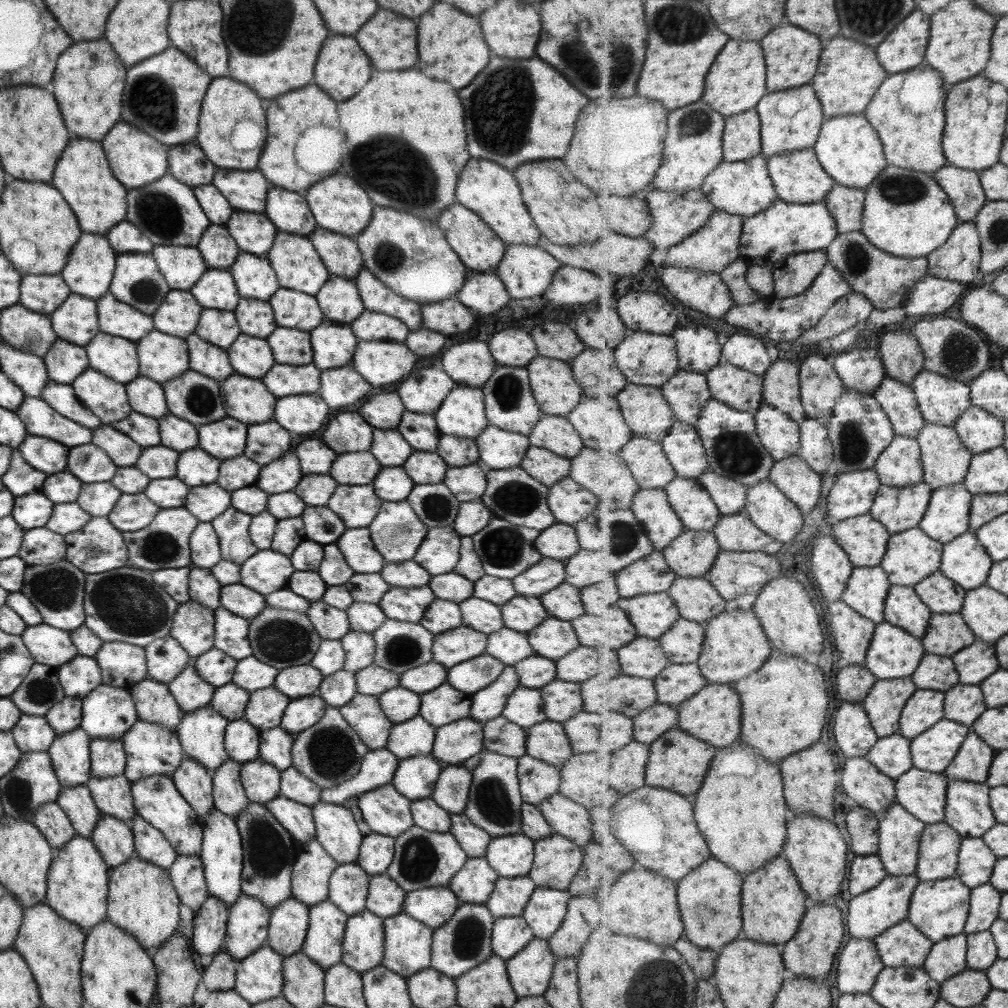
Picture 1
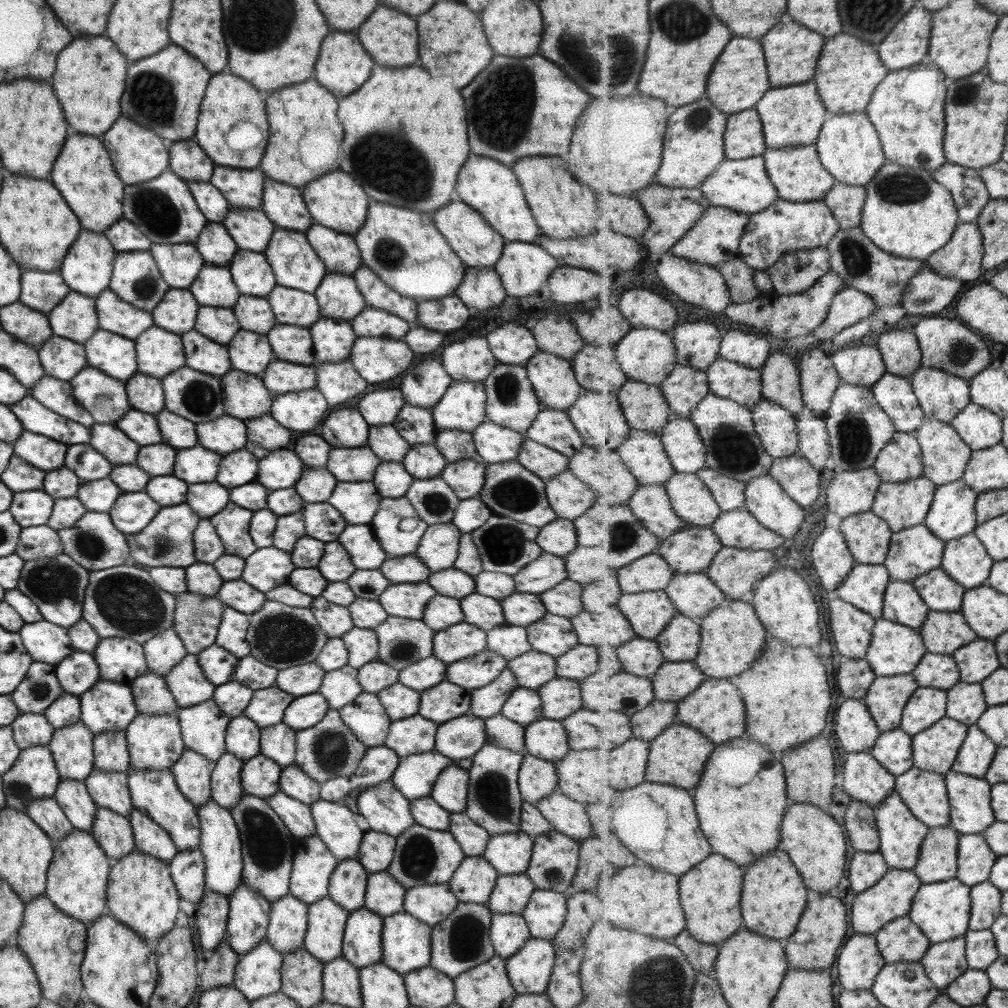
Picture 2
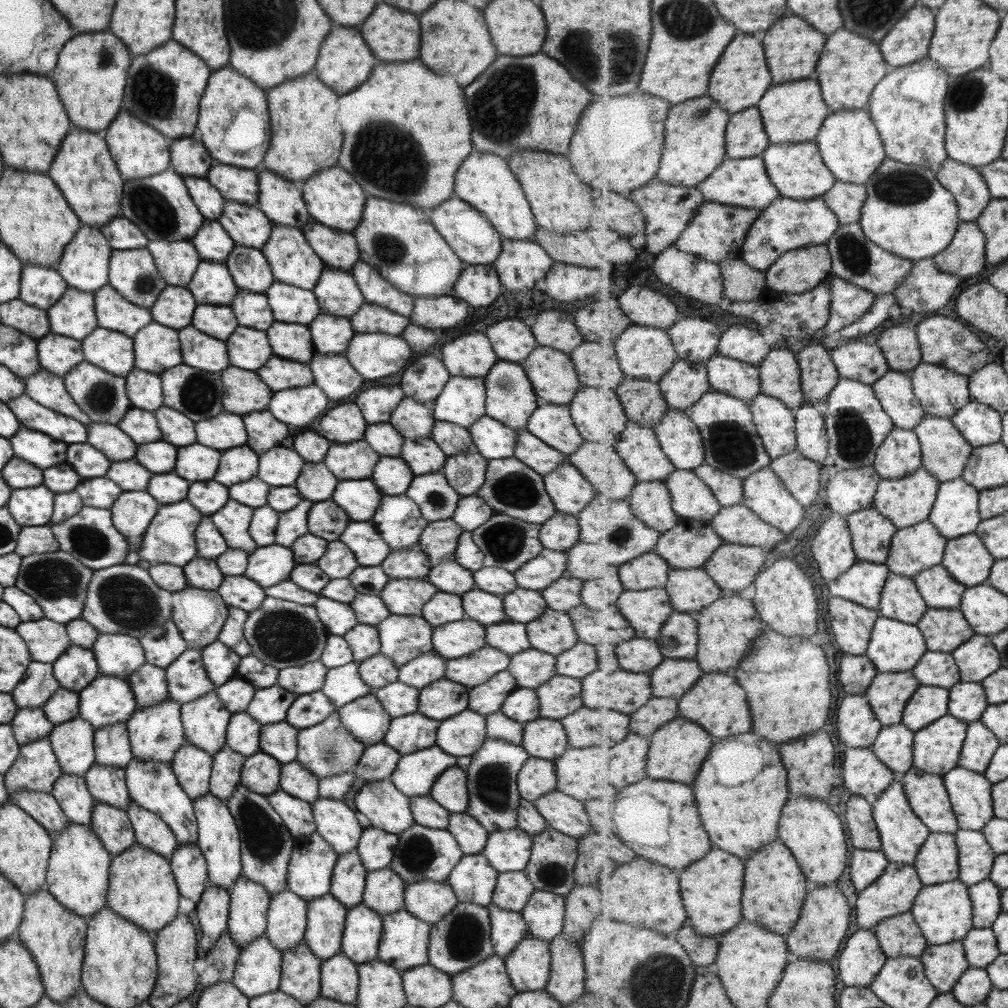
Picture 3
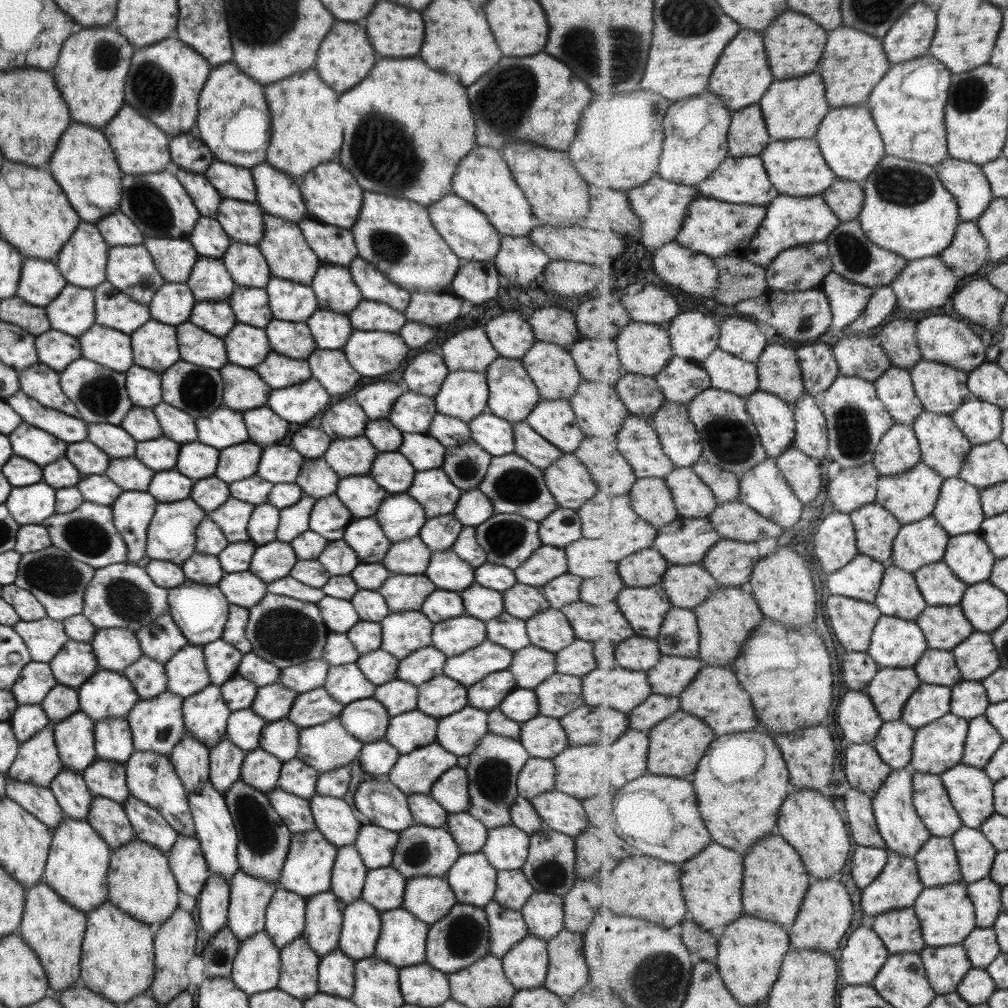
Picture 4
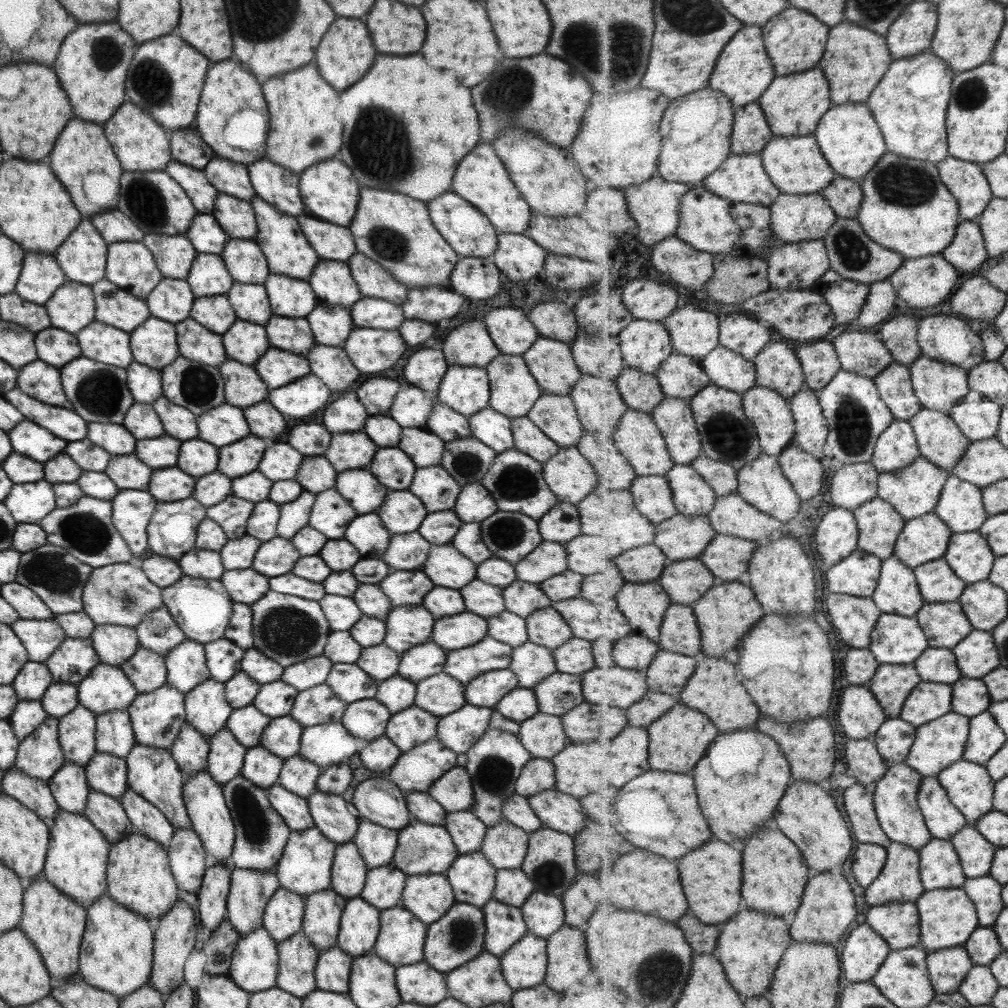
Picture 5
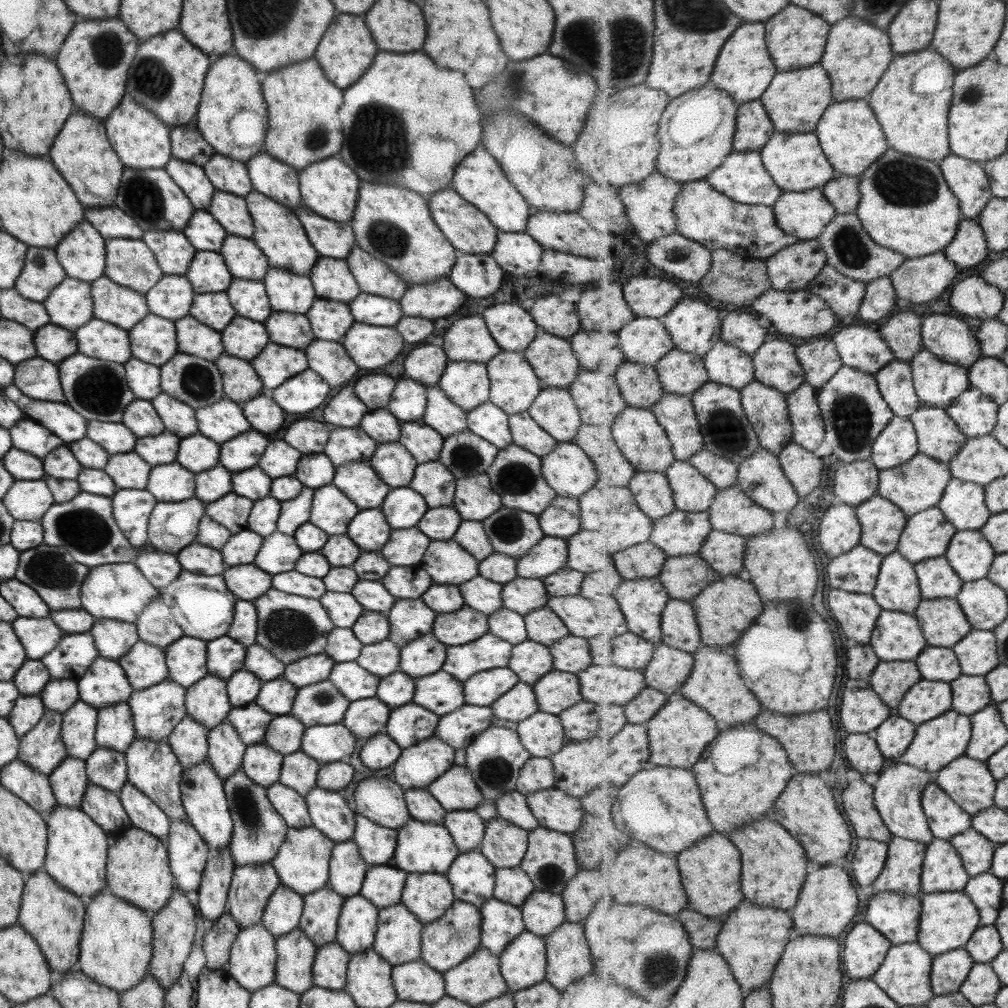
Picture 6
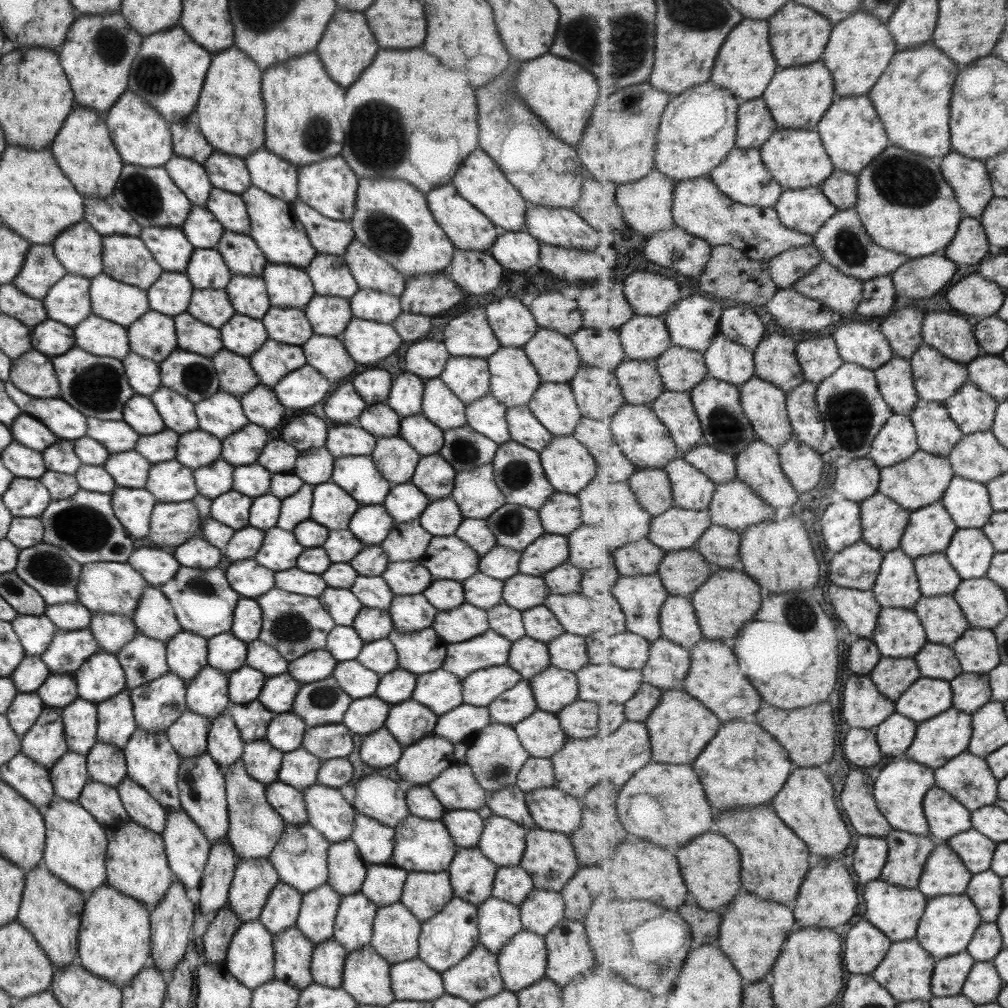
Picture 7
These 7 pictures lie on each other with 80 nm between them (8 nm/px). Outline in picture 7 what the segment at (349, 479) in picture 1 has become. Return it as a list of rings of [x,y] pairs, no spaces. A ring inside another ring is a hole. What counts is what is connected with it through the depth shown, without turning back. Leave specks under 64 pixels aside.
[[[355,423],[336,424],[327,429],[324,447],[336,459],[344,456],[370,456],[375,443],[375,438]]]

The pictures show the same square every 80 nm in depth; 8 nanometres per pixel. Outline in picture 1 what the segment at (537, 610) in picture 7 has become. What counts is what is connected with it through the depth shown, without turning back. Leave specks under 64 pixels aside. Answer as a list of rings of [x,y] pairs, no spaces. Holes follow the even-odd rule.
[[[552,617],[532,628],[526,637],[535,654],[552,661],[559,660],[580,645],[572,624]]]

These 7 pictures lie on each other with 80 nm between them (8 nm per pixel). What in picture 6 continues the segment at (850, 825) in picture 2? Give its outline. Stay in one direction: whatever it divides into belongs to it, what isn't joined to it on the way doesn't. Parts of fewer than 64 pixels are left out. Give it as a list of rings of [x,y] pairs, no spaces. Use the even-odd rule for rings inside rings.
[[[863,779],[848,783],[842,792],[842,804],[858,839],[878,840],[889,844],[893,834],[885,825],[874,799],[875,787]]]

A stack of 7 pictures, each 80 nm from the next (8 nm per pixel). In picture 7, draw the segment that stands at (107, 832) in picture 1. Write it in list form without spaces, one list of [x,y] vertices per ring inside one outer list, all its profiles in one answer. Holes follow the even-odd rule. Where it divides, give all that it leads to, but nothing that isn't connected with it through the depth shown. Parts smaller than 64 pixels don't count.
[[[88,780],[81,789],[77,803],[108,831],[130,821],[116,787]]]

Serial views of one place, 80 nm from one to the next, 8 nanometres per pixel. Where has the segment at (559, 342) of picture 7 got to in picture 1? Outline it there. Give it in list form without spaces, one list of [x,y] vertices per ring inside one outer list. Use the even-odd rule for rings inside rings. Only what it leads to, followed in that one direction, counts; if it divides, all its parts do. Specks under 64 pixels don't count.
[[[539,355],[525,366],[530,391],[541,414],[565,417],[580,401],[582,392],[569,366],[561,360]]]

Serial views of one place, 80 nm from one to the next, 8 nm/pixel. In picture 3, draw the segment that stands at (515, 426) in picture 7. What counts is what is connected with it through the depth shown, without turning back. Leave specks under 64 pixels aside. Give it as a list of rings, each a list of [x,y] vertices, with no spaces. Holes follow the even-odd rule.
[[[524,428],[516,431],[516,445],[513,457],[528,466],[533,472],[543,476],[564,463],[567,456],[543,444]]]

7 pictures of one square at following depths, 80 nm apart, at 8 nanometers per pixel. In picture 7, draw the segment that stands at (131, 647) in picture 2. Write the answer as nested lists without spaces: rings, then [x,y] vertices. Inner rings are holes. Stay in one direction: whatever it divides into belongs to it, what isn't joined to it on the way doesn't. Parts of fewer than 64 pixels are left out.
[[[93,613],[88,629],[103,652],[113,655],[136,635],[136,626],[129,617],[119,614]]]

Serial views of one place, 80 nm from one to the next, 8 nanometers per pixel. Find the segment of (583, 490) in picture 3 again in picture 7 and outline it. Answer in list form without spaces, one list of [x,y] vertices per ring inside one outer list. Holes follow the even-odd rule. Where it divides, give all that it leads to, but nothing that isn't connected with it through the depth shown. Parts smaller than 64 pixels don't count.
[[[572,435],[552,436],[551,442],[538,452],[545,480],[556,492],[576,495],[583,490],[596,475],[596,464],[587,449],[577,442]]]

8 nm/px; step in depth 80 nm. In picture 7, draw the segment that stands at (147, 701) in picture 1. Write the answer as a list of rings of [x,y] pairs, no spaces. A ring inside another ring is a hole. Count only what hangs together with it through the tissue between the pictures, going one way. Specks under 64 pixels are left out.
[[[137,632],[120,648],[115,656],[123,669],[127,690],[151,683],[168,672],[165,645]]]

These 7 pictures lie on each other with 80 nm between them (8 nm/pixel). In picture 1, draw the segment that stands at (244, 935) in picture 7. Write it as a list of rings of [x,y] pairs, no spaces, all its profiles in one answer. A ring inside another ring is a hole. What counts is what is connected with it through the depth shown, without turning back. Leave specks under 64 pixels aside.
[[[264,942],[255,952],[236,961],[232,989],[250,1005],[280,996],[282,956]]]

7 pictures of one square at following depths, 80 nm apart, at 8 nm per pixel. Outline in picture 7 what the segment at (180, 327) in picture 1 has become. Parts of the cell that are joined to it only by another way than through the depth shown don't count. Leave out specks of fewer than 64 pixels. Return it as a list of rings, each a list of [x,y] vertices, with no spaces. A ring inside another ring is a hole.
[[[163,271],[146,290],[148,310],[174,317],[186,312],[193,288],[185,273]]]

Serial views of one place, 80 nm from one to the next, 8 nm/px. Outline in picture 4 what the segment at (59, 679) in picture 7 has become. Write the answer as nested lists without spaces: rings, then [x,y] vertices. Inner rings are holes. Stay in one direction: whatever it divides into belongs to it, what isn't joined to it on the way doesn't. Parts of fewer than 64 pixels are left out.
[[[57,684],[39,705],[46,714],[48,722],[57,723],[78,711],[78,694],[73,688]]]

